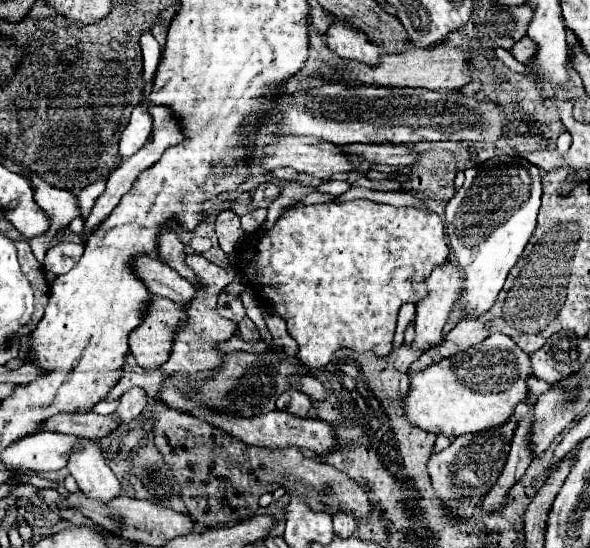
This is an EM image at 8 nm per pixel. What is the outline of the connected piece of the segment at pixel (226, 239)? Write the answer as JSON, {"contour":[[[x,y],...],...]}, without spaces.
{"contour":[[[223,211],[215,221],[215,231],[217,231],[217,239],[219,239],[221,249],[227,255],[231,255],[235,251],[235,247],[239,245],[239,239],[243,237],[239,217],[233,215],[231,211]]]}

